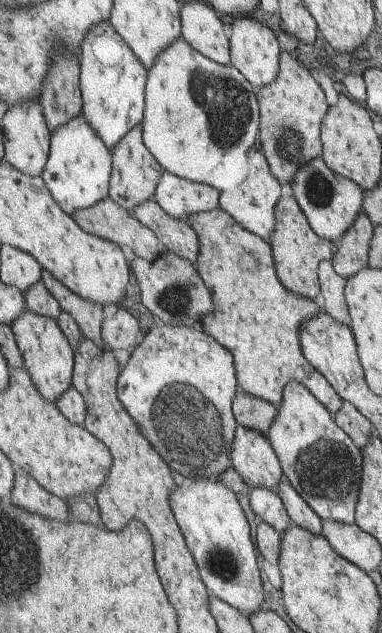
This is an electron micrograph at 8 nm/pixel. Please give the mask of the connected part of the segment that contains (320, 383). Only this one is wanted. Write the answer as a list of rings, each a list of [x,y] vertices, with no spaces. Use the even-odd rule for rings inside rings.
[[[221,205],[208,212],[191,214],[188,221],[194,226],[200,241],[196,265],[212,291],[214,300],[214,310],[202,317],[202,324],[208,334],[215,336],[234,353],[240,389],[279,406],[286,385],[291,380],[297,380],[306,385],[335,415],[342,408],[343,399],[334,385],[305,357],[300,340],[300,327],[323,310],[320,301],[300,296],[287,289],[279,279],[270,242],[240,224]]]

